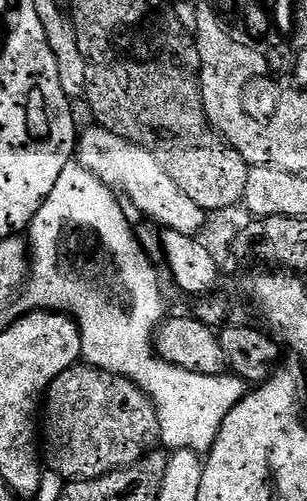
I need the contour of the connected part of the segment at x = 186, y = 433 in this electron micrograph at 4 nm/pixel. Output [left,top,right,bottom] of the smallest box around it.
[16,162,247,454]

